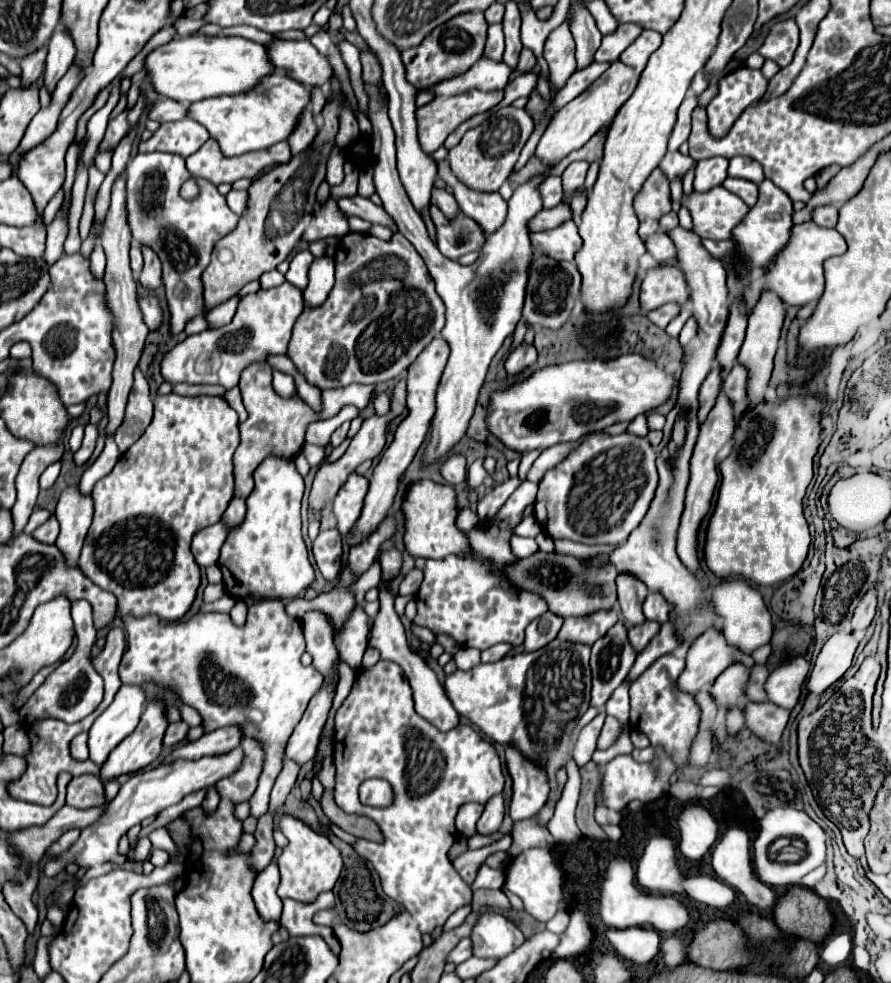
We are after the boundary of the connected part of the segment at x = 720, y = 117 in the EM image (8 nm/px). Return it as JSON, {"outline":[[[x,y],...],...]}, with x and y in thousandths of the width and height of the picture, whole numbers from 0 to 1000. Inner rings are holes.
{"outline":[[[828,69],[808,81],[808,94],[797,104],[795,130],[801,138],[813,138],[828,118],[860,94],[862,81],[851,71]]]}

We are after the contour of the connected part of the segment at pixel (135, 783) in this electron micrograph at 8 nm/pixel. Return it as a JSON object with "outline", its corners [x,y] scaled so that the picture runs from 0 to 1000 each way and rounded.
{"outline":[[[265,761],[256,767],[249,769],[233,769],[233,771],[224,771],[220,775],[209,775],[209,773],[200,773],[191,779],[177,779],[171,781],[166,785],[159,787],[150,787],[144,796],[137,798],[135,806],[130,808],[128,814],[121,816],[119,820],[119,828],[114,828],[114,832],[110,832],[110,836],[105,836],[105,840],[97,840],[90,848],[90,852],[83,857],[83,861],[79,861],[79,865],[70,867],[63,873],[54,873],[47,889],[58,893],[65,887],[70,887],[79,877],[88,879],[88,883],[103,883],[117,877],[126,877],[130,879],[130,867],[132,867],[132,859],[135,852],[153,838],[159,838],[159,834],[182,826],[186,820],[202,816],[209,808],[220,806],[224,802],[233,802],[240,800],[245,793],[258,789],[272,775],[272,763]]]}

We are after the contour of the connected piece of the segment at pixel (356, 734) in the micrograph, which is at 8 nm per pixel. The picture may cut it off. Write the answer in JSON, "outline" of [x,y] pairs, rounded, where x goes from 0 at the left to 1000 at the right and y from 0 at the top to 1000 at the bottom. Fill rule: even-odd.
{"outline":[[[424,671],[420,678],[415,678],[415,680],[404,680],[404,682],[402,682],[400,692],[397,692],[397,696],[395,696],[395,702],[393,702],[391,710],[388,710],[388,712],[384,714],[384,718],[377,722],[377,730],[375,730],[375,779],[377,779],[377,802],[375,802],[375,816],[377,816],[377,820],[379,820],[382,824],[386,824],[388,828],[409,828],[409,830],[418,832],[418,834],[424,838],[424,842],[426,842],[426,846],[429,846],[429,850],[431,850],[431,859],[402,852],[402,855],[395,859],[395,863],[402,867],[402,871],[411,873],[411,875],[420,881],[420,885],[422,885],[424,891],[426,891],[431,909],[438,911],[438,914],[442,914],[447,920],[451,920],[451,922],[460,928],[460,932],[469,938],[471,948],[485,950],[489,944],[496,944],[498,938],[503,936],[503,932],[505,932],[512,924],[516,924],[516,922],[530,918],[530,905],[527,905],[527,901],[516,893],[516,889],[510,885],[507,877],[505,877],[503,871],[501,871],[503,865],[505,865],[505,861],[512,857],[512,850],[514,850],[512,840],[510,840],[512,826],[514,826],[514,822],[516,822],[519,818],[523,818],[523,816],[545,818],[550,810],[554,810],[557,806],[563,806],[563,802],[566,802],[563,777],[561,777],[561,771],[559,771],[559,765],[557,765],[553,756],[547,752],[539,751],[539,747],[536,747],[532,741],[527,741],[525,737],[516,737],[514,741],[510,741],[510,743],[505,743],[505,745],[492,745],[480,732],[476,732],[474,728],[467,726],[465,714],[462,714],[460,696],[451,690],[451,680],[449,680],[447,675],[442,675],[442,673]],[[413,791],[429,791],[429,793],[438,796],[438,800],[440,800],[440,804],[442,804],[442,814],[440,814],[438,820],[433,820],[433,822],[418,822],[418,820],[411,820],[411,818],[406,818],[406,816],[402,814],[402,800],[404,800],[409,793],[413,793]]]}

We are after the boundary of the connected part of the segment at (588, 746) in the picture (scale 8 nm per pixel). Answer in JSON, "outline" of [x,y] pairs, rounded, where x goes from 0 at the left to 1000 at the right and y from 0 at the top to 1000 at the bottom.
{"outline":[[[676,720],[673,726],[671,726],[664,734],[660,734],[660,737],[653,741],[653,745],[649,747],[649,753],[646,753],[644,763],[642,763],[642,769],[644,769],[646,777],[658,777],[658,775],[662,775],[664,765],[669,763],[669,751],[671,751],[671,745],[673,745],[676,737],[678,737],[678,730],[680,730],[680,722]]]}

